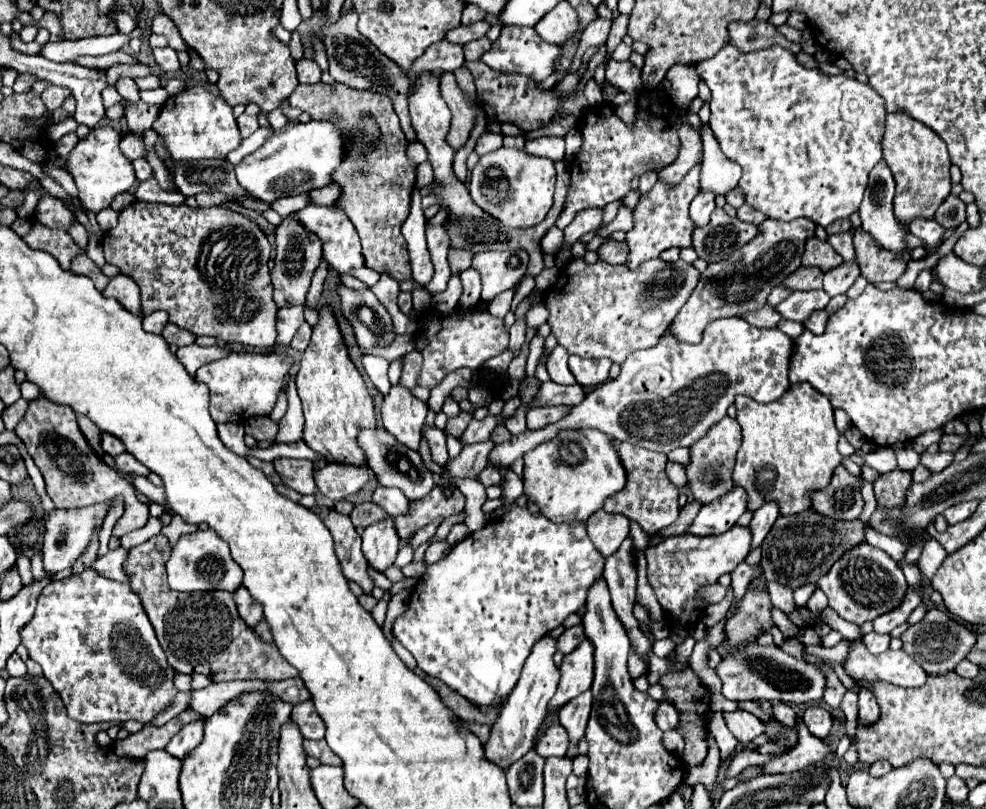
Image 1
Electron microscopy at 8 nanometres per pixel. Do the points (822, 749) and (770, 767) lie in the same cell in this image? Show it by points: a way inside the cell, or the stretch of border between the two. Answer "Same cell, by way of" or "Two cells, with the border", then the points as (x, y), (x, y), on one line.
Same cell, by way of (778, 763)

